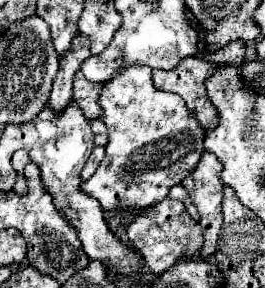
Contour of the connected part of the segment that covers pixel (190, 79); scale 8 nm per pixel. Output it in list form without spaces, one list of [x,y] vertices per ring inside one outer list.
[[[187,58],[177,70],[153,70],[157,90],[179,94],[203,130],[213,130],[219,122],[219,112],[207,96],[205,80],[215,74],[215,64],[207,60]]]

